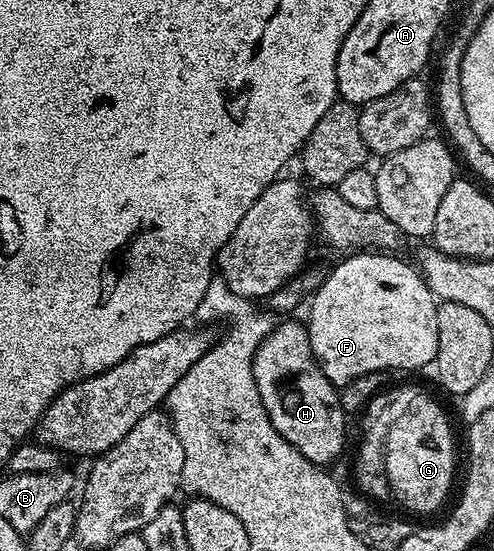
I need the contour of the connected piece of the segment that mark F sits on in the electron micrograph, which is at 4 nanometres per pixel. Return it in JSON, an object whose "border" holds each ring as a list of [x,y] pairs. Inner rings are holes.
{"border":[[[353,252],[342,257],[345,259],[333,271],[330,269],[326,273],[320,288],[308,303],[307,325],[313,354],[327,380],[338,388],[367,372],[421,370],[437,357],[438,299],[434,298],[424,278],[412,265],[409,267],[403,259],[392,258],[393,256],[389,252]]]}

